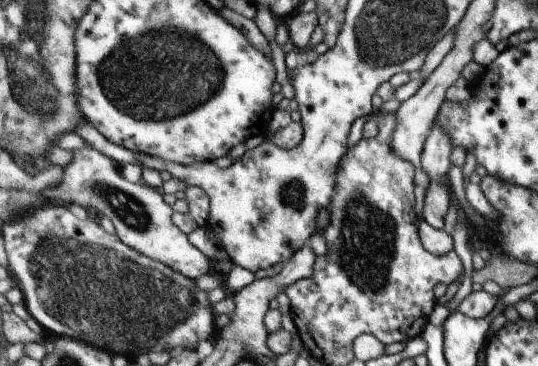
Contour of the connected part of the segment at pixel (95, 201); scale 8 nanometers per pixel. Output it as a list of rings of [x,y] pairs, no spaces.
[[[90,146],[81,150],[73,150],[73,160],[63,168],[63,182],[55,188],[45,190],[43,194],[51,194],[49,198],[73,203],[73,207],[89,208],[112,221],[116,233],[127,246],[133,247],[149,258],[164,262],[167,266],[180,271],[187,278],[197,280],[203,274],[209,274],[211,259],[205,256],[197,246],[191,244],[189,236],[177,228],[173,222],[171,200],[165,201],[157,187],[152,188],[144,182],[129,182],[123,178],[120,166],[113,165],[111,158],[101,154]]]

